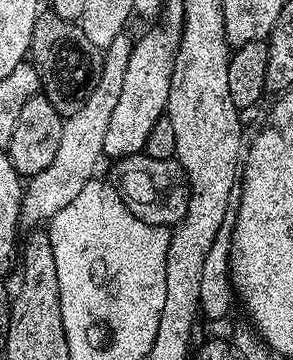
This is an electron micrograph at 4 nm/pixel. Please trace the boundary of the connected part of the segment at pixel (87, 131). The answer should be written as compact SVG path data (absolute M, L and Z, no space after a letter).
M122 35L118 39L114 39L114 43L110 43L110 47L103 54L102 64L100 66L100 76L96 78L96 86L90 90L88 97L82 103L82 107L77 113L69 113L64 117L64 126L62 127L62 139L58 139L58 151L56 158L41 173L36 173L27 182L26 188L23 190L20 199L20 225L32 225L28 227L36 227L41 223L47 223L58 211L62 211L62 207L68 204L78 195L78 191L82 191L82 187L86 187L88 181L93 180L96 164L102 161L104 157L104 140L106 139L106 127L110 127L110 114L114 111L115 104L118 103L118 94L122 91L122 75L126 73L126 63L130 63L130 51L132 50L134 41L128 35Z

